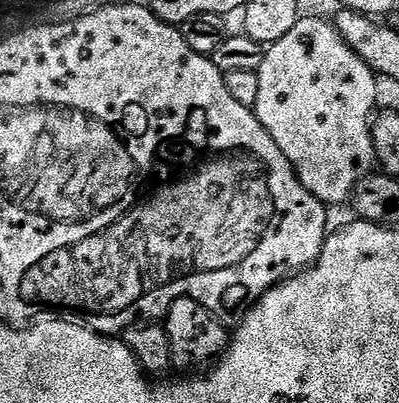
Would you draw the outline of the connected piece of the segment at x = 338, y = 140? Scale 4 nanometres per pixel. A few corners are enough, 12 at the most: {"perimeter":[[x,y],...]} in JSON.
{"perimeter":[[304,17],[254,112],[320,203],[376,168],[376,73]]}

